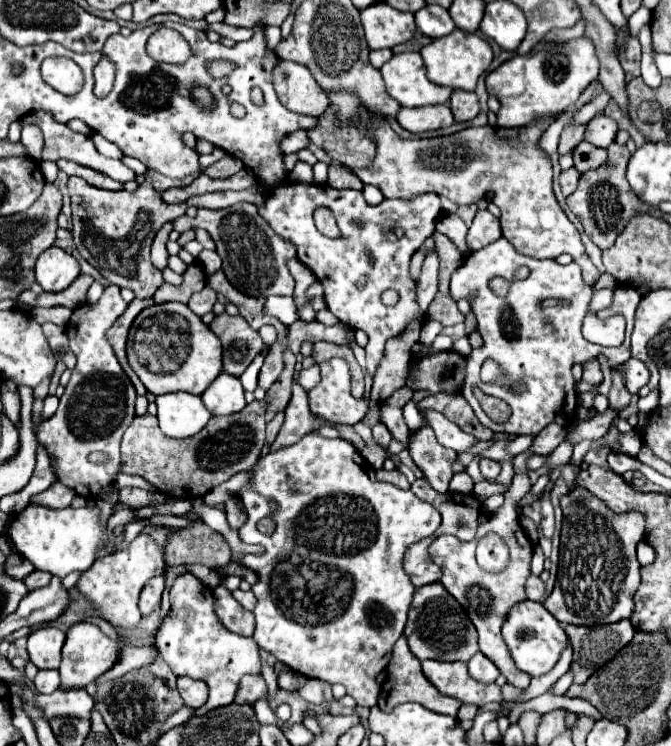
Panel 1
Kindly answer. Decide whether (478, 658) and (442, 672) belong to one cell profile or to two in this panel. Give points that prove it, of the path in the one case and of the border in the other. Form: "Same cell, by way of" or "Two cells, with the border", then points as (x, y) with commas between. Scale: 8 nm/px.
Two cells, with the border (468, 662), (468, 670), (471, 674), (471, 677), (474, 677), (477, 681), (480, 681), (481, 683), (491, 684), (495, 682)

